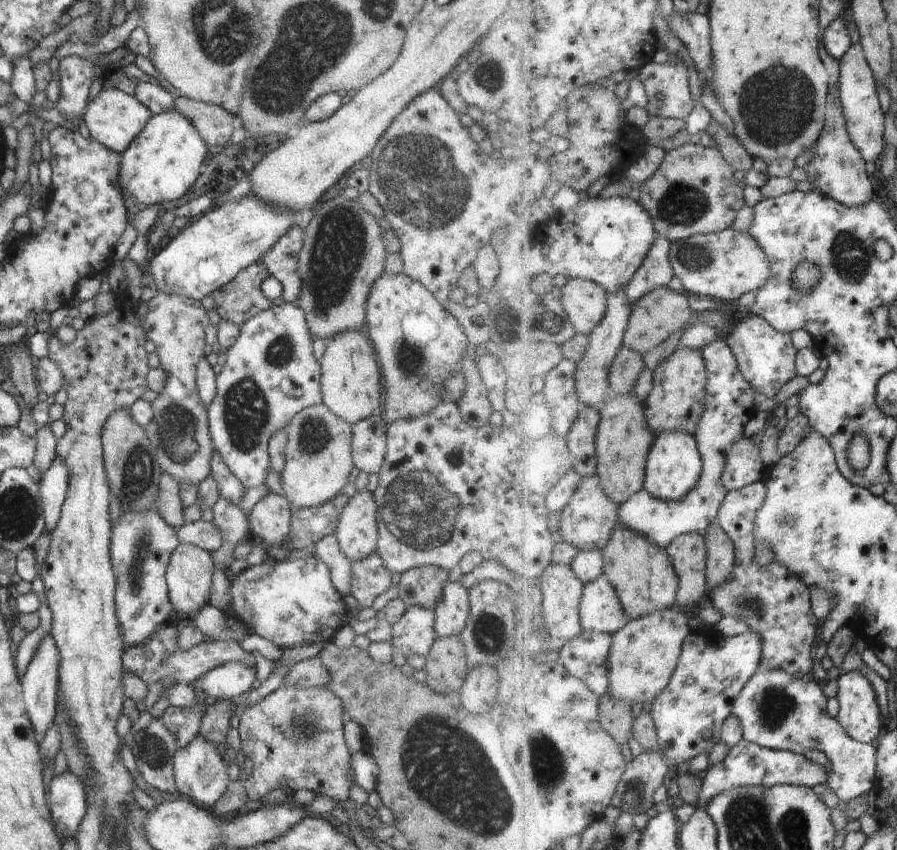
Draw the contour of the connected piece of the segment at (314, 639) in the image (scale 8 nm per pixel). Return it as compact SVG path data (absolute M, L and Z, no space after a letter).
M318 557L279 561L269 558L262 564L249 566L234 580L228 588L230 602L225 613L233 614L234 619L245 624L258 636L270 640L280 648L292 648L302 644L316 644L322 640L333 640L336 632L346 623L346 604L342 595L332 585L330 569Z

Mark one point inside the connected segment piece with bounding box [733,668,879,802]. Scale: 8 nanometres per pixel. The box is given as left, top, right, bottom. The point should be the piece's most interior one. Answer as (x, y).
(779, 711)

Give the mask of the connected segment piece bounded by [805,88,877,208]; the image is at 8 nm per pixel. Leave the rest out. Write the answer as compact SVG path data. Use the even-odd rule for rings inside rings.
M840 89L832 90L828 102L827 125L818 139L818 152L805 168L810 176L809 182L820 188L823 194L828 194L834 200L845 204L848 208L866 208L876 197L877 179L868 174L868 164L862 152L850 136L848 120L844 114L844 106L840 100Z

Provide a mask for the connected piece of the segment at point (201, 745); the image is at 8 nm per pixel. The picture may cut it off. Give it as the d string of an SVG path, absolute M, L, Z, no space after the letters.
M200 734L184 746L177 749L173 758L173 774L175 784L181 798L197 802L206 809L212 806L225 792L230 781L228 778L227 761L223 758L222 748L202 738Z

